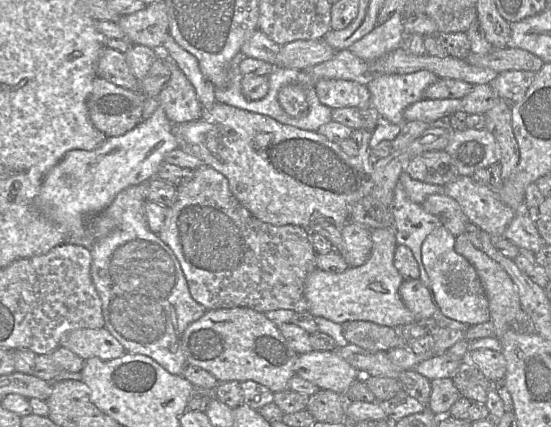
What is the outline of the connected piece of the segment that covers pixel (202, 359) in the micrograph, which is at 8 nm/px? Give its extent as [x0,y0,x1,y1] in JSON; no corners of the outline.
[183,307,298,393]

